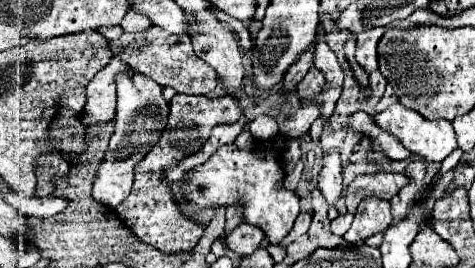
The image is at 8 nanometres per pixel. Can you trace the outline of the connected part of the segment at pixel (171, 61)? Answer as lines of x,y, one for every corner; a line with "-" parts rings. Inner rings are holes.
152,26
146,34
122,34
118,40
110,40
114,56
120,56
136,72
152,78
160,86
170,86
182,94
202,94
206,96
218,84
218,74
202,58
196,56
192,38
186,34
168,34
160,26

